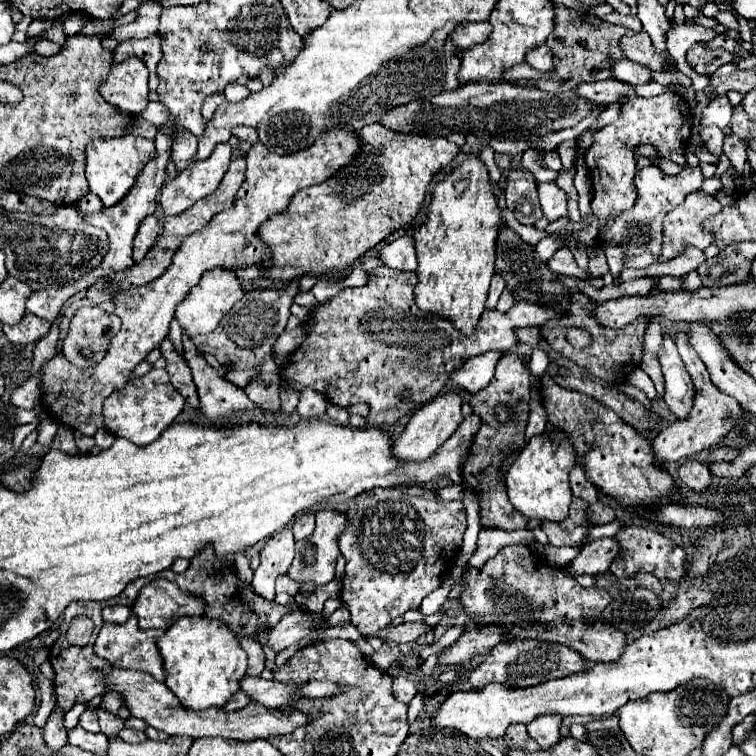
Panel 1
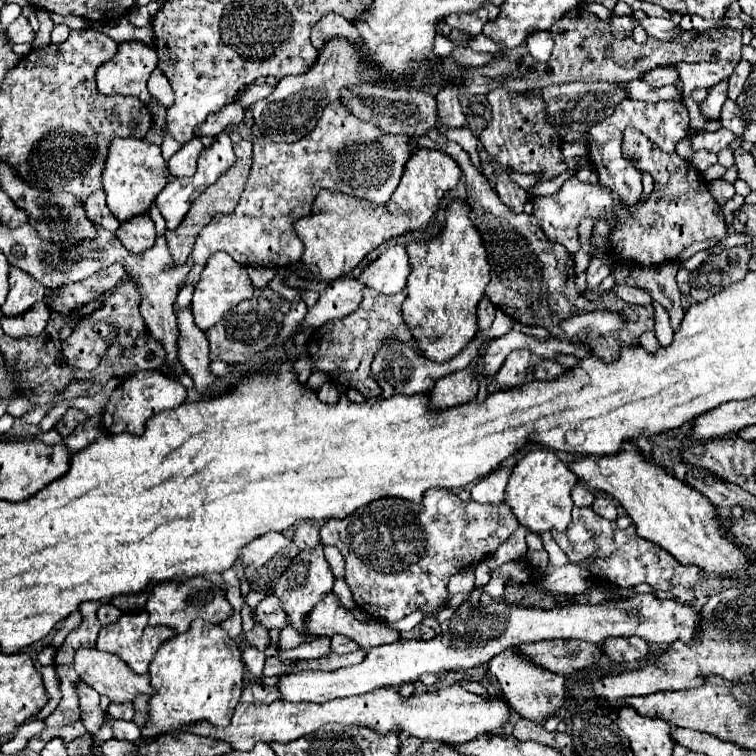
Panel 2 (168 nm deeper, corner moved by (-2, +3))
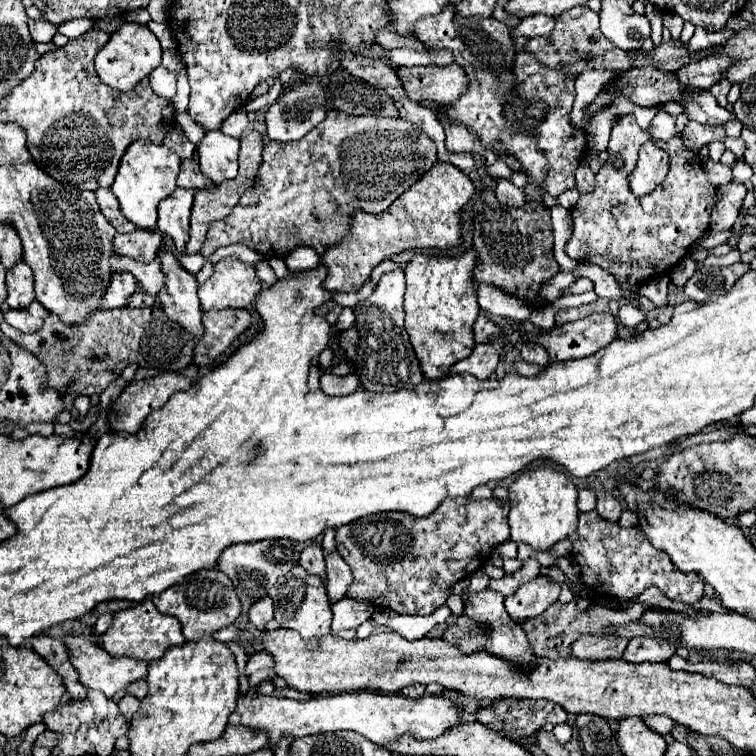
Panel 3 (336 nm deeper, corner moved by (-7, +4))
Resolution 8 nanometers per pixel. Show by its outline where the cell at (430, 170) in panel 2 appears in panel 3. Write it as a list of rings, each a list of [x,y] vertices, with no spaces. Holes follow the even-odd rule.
[[[437,162],[427,176],[423,176],[415,186],[411,186],[407,192],[403,192],[385,212],[377,214],[365,214],[365,212],[357,212],[353,214],[351,222],[351,232],[345,240],[341,240],[339,244],[331,246],[325,254],[323,254],[323,264],[329,268],[327,280],[323,282],[323,288],[331,290],[331,292],[359,292],[369,280],[371,280],[371,272],[377,264],[381,264],[383,260],[401,254],[405,250],[423,250],[423,248],[439,248],[439,250],[447,250],[453,246],[459,246],[463,242],[461,238],[461,212],[467,206],[467,202],[471,200],[471,196],[475,194],[475,186],[473,182],[453,164],[443,164]]]

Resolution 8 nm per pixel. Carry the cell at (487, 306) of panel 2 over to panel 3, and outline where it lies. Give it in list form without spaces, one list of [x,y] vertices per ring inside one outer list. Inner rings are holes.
[[[481,314],[473,326],[473,332],[475,332],[475,342],[481,344],[481,342],[491,342],[491,336],[495,336],[499,330],[485,314]]]

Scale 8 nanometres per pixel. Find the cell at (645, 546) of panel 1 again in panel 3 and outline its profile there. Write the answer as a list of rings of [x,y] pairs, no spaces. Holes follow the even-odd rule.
[[[595,510],[579,514],[577,532],[571,536],[573,550],[571,558],[581,568],[581,584],[597,590],[605,596],[611,596],[619,602],[633,600],[645,588],[657,586],[667,598],[677,602],[697,602],[703,598],[703,580],[699,574],[683,574],[675,568],[671,558],[651,546],[647,536],[643,536],[641,528],[621,528],[617,522],[607,522],[597,516]],[[607,540],[607,544],[605,544]]]

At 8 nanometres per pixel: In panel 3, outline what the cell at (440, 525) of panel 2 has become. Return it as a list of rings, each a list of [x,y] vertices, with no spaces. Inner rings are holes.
[[[443,500],[427,518],[413,518],[403,512],[383,512],[359,518],[337,528],[337,552],[353,572],[347,598],[371,602],[377,608],[391,608],[399,614],[427,616],[445,604],[449,588],[489,558],[495,546],[509,540],[507,500]]]

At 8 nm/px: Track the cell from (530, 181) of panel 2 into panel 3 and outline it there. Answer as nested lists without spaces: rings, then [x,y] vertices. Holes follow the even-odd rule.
[[[497,158],[497,162],[495,164],[491,164],[491,166],[487,166],[487,174],[489,176],[497,176],[497,178],[509,178],[511,176],[511,168],[501,160],[501,158]]]

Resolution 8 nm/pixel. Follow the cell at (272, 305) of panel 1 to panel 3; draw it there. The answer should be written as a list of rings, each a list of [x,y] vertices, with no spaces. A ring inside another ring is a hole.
[[[215,310],[203,312],[203,336],[195,346],[193,362],[203,368],[211,368],[217,364],[233,340],[251,326],[251,314],[247,310]]]

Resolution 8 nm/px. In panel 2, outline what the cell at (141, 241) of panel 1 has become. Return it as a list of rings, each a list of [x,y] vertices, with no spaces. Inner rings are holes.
[[[142,213],[138,217],[132,217],[130,221],[126,221],[126,225],[122,225],[116,231],[118,239],[122,241],[122,245],[130,251],[130,253],[142,253],[146,249],[150,249],[156,241],[156,229],[154,229],[154,221],[150,219],[148,213]]]

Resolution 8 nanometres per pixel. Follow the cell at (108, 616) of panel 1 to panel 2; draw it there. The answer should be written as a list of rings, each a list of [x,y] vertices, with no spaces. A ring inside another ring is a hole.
[[[104,603],[98,607],[98,619],[102,625],[108,625],[108,623],[114,623],[118,621],[118,617],[122,615],[122,611],[118,607],[114,607],[112,603]]]

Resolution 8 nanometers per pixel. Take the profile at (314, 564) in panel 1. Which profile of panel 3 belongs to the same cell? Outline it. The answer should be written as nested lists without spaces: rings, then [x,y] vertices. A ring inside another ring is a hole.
[[[293,566],[285,576],[277,580],[277,584],[271,588],[269,596],[273,598],[275,606],[275,620],[291,630],[297,630],[305,640],[319,638],[331,632],[331,604],[325,594],[325,586],[321,578],[309,576],[303,566]]]

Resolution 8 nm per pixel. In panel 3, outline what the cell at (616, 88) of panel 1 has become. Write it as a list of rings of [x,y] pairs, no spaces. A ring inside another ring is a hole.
[[[691,90],[679,104],[687,110],[687,116],[691,120],[705,126],[723,126],[725,122],[735,120],[735,114],[721,108],[709,90]]]

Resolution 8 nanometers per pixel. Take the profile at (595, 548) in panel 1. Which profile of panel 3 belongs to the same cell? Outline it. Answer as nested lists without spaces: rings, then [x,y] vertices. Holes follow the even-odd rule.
[[[537,576],[531,582],[519,586],[519,590],[505,598],[505,608],[513,620],[525,622],[539,616],[553,602],[557,602],[561,586],[547,576]]]

